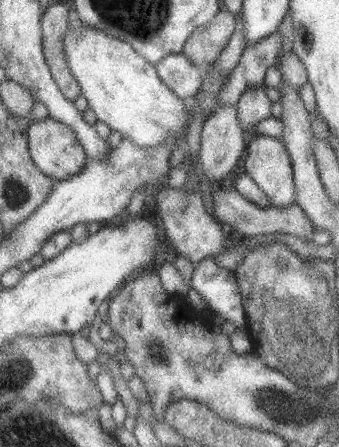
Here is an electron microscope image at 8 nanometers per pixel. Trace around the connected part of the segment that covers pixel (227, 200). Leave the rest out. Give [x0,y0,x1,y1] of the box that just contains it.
[211,189,316,241]

